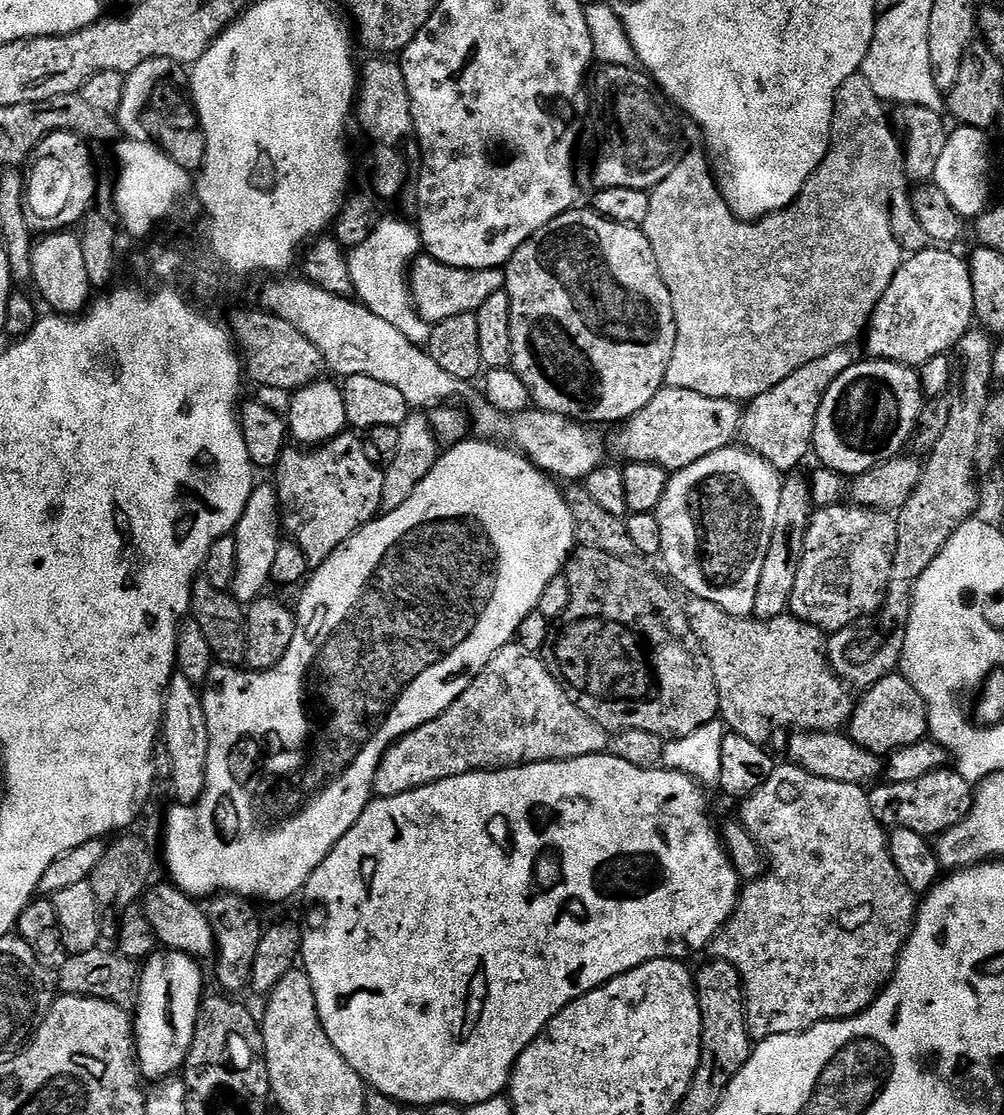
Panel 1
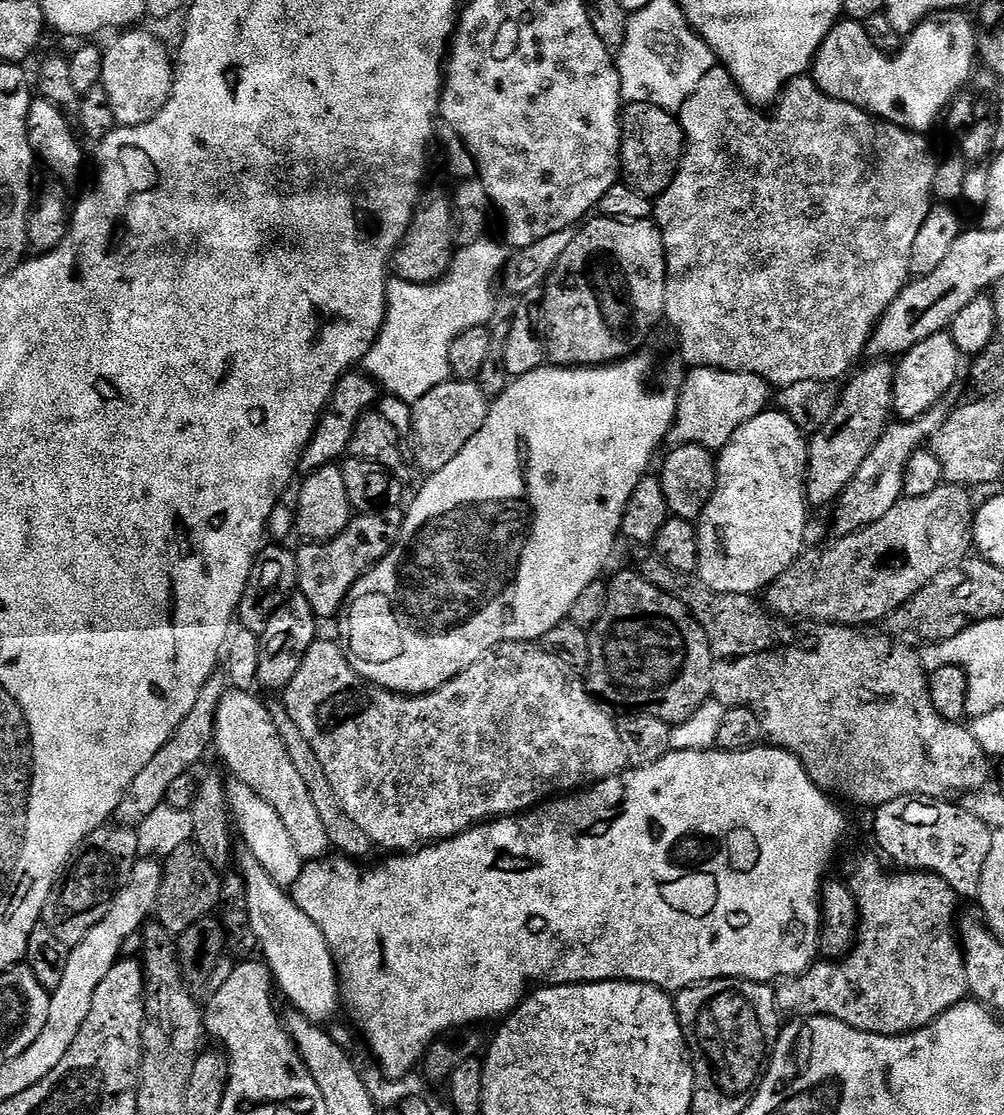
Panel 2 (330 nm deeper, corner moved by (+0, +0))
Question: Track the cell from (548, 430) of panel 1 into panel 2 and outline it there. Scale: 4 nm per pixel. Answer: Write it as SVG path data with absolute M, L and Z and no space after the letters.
M692 368L684 378L682 394L676 411L676 421L672 423L671 443L676 446L697 444L709 450L725 448L730 438L734 438L738 426L750 422L750 418L766 411L770 404L768 392L770 392L770 386L766 381L749 372L724 372L721 368Z

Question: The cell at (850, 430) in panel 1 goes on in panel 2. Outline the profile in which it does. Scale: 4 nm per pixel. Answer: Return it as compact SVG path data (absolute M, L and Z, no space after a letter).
M947 331L918 342L911 350L899 357L896 364L896 381L892 391L892 407L900 420L913 420L926 414L942 397L949 395L956 384L956 375L960 372L962 357L954 346Z

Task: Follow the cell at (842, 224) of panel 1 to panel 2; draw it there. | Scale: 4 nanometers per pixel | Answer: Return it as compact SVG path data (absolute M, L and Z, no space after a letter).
M712 68L710 74L698 82L698 90L686 98L678 113L680 125L684 127L686 151L680 169L655 201L654 223L664 239L668 271L664 315L667 323L672 323L676 331L674 336L679 343L680 353L684 355L685 365L692 368L721 368L724 372L749 372L763 378L769 386L782 389L794 382L836 382L839 376L847 377L861 363L860 355L865 355L868 339L876 329L876 323L890 302L894 302L905 284L909 283L908 267L910 250L914 250L914 237L934 206L932 187L938 160L932 157L932 148L921 133L909 132L906 128L873 116L864 108L827 96L808 74L796 76L786 85L775 108L776 113L767 116L764 113L767 111L744 97L727 68Z

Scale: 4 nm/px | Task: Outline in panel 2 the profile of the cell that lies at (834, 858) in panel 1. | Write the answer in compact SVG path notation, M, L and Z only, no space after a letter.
M872 856L862 857L853 866L846 883L859 912L855 944L843 959L825 959L813 964L801 976L783 981L776 988L777 1009L784 1014L789 1012L792 1018L828 1016L854 1030L875 1036L906 1036L932 1024L955 1004L963 1004L970 991L964 954L954 931L958 903L955 890L932 872L892 870L888 873Z

